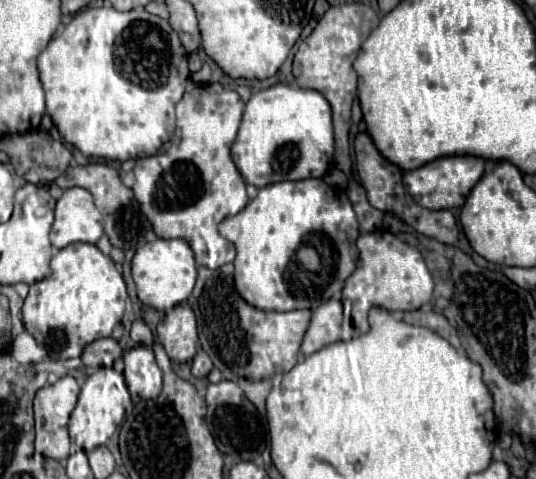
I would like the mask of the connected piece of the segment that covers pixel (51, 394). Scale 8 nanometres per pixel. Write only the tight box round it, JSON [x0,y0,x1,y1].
[33,375,79,461]

